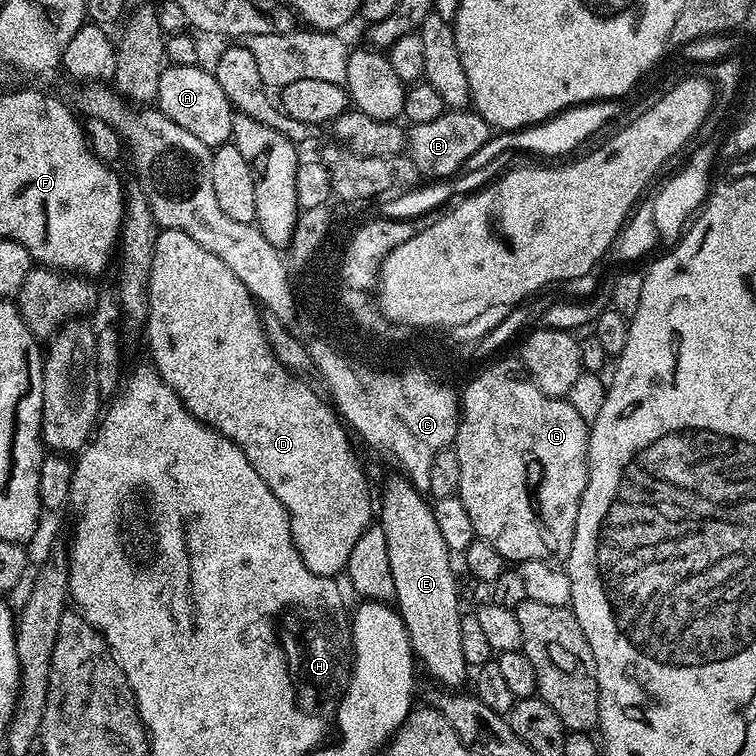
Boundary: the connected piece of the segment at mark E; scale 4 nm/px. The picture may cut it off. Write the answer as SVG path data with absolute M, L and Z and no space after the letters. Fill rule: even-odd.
M395 474L384 484L384 497L379 497L378 500L378 526L386 534L386 550L390 550L390 572L394 578L394 590L396 591L394 597L395 607L398 609L400 616L404 620L404 625L408 631L408 637L412 643L412 651L419 663L422 665L423 671L424 668L433 676L435 683L437 685L443 686L448 690L456 690L461 687L460 684L464 679L469 679L470 676L470 665L466 662L466 654L462 654L462 641L461 641L461 631L462 626L460 625L460 618L462 615L462 609L460 609L460 592L456 589L456 576L452 573L452 560L454 560L453 553L449 552L448 544L442 542L442 534L438 531L438 526L441 521L438 517L432 513L432 508L427 504L424 499L426 499L425 493L420 492L414 487L411 482L408 481L403 475Z

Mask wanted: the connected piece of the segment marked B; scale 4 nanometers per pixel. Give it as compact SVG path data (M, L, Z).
M445 110L430 122L412 124L406 132L406 152L415 171L425 172L428 178L452 178L463 169L464 163L477 153L490 137L490 125L474 110Z

